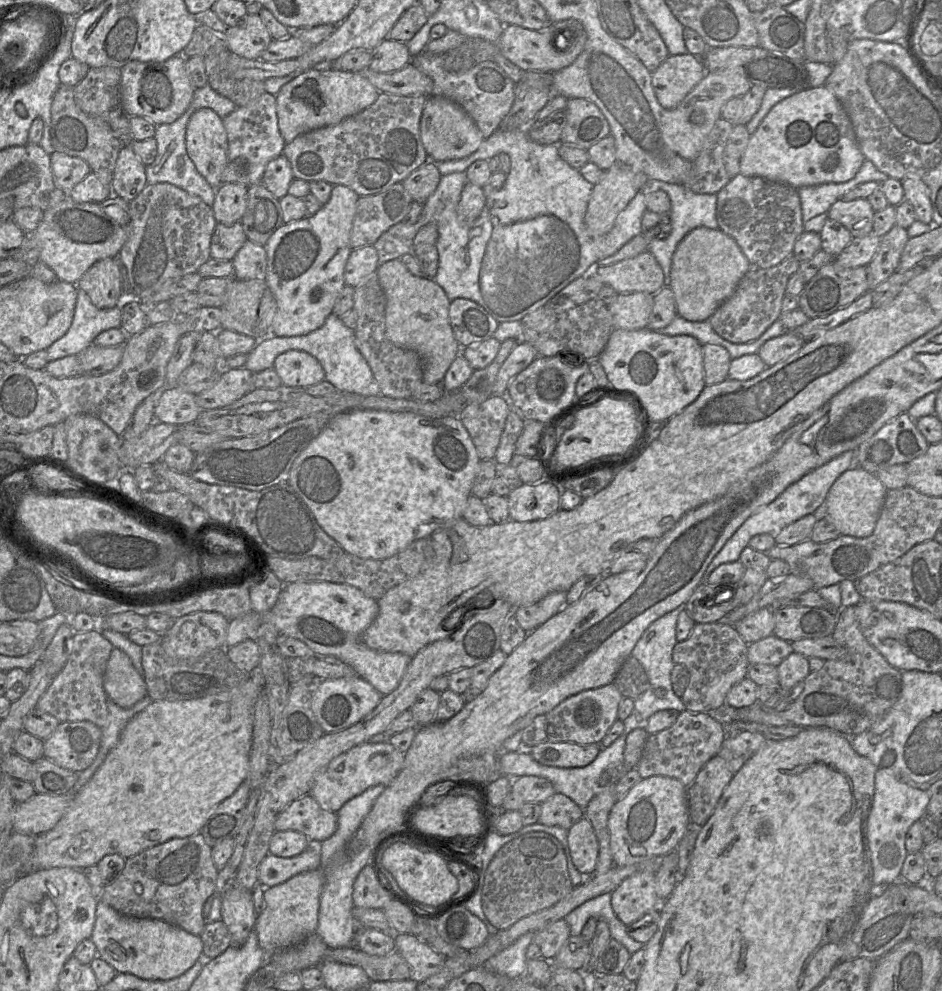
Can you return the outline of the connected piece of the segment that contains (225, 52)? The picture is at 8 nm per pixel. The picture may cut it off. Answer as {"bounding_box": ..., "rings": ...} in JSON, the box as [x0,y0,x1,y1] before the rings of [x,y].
{"bounding_box":[183,23,265,107],"rings":[[[199,23],[193,32],[192,38],[183,50],[185,58],[200,56],[205,63],[208,84],[220,95],[230,99],[236,107],[242,107],[250,104],[265,91],[264,81],[243,79],[236,80],[232,78],[227,70],[227,61],[232,51],[229,49],[223,34],[215,32],[206,25]]]}

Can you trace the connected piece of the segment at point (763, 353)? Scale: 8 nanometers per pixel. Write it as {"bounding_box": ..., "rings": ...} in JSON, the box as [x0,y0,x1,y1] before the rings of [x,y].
{"bounding_box":[757,330,805,367],"rings":[[[789,330],[766,341],[757,354],[767,367],[771,367],[797,353],[805,342],[801,336]]]}

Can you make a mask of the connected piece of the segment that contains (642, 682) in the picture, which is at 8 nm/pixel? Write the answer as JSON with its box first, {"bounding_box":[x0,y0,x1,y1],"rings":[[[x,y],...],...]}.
{"bounding_box":[614,656,649,700],"rings":[[[629,656],[618,670],[614,683],[623,697],[635,700],[649,688],[649,678],[643,665]]]}

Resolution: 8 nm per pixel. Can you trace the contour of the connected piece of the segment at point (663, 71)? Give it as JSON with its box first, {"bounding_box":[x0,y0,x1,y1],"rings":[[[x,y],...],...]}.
{"bounding_box":[651,53,705,109],"rings":[[[690,53],[669,54],[651,73],[652,86],[660,105],[665,109],[677,107],[705,74],[701,58]]]}

